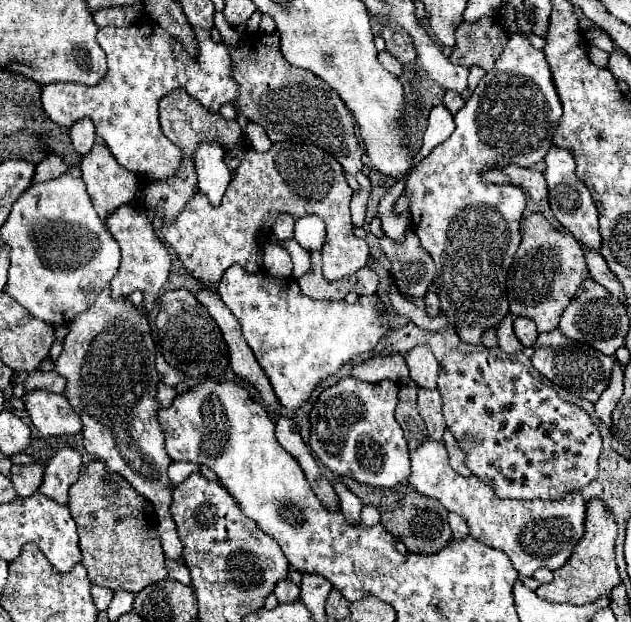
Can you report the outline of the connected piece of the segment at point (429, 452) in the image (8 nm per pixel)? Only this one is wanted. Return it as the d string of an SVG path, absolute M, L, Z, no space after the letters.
M436 440L422 442L422 446L410 454L410 464L412 474L408 484L414 486L420 494L442 502L448 512L464 516L470 528L470 536L490 548L506 552L522 576L532 576L538 568L558 570L574 554L576 544L584 536L586 500L582 492L572 492L564 500L554 502L502 500L476 476L464 478L456 474L448 462L444 444Z

